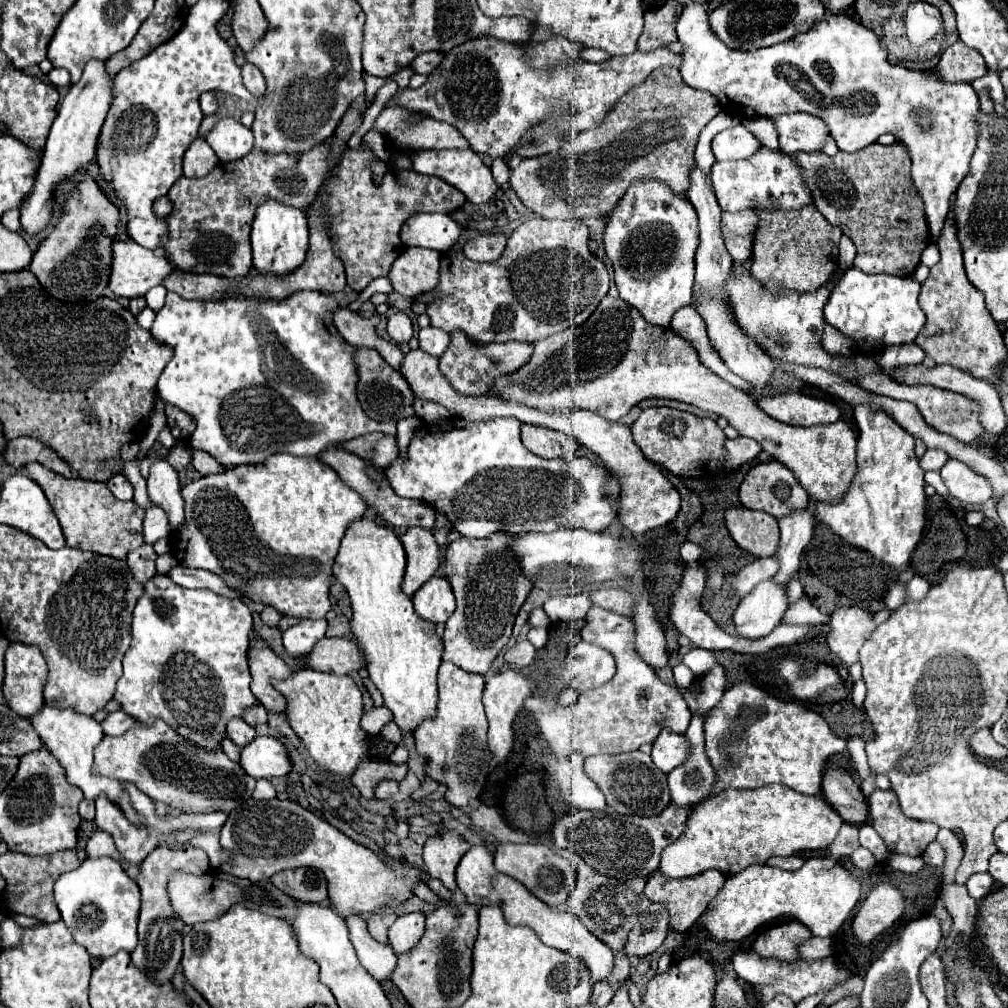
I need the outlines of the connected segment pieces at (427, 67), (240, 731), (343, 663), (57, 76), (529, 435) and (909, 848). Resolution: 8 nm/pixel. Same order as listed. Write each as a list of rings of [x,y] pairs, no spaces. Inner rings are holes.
[[[427,52],[427,54],[417,56],[417,58],[411,62],[411,68],[413,68],[413,72],[427,76],[427,74],[431,74],[431,72],[435,70],[435,66],[441,62],[441,58],[443,58],[443,54]]]
[[[231,718],[227,722],[227,736],[239,746],[243,748],[245,744],[249,744],[255,736],[255,730],[243,720],[243,718]]]
[[[321,638],[313,650],[303,658],[303,662],[297,660],[297,666],[303,668],[311,668],[317,672],[331,672],[331,674],[351,674],[357,672],[359,668],[363,668],[363,658],[361,652],[357,650],[357,642],[355,640],[347,640],[347,638]]]
[[[53,68],[49,72],[49,80],[53,86],[71,86],[71,76],[67,70],[61,70],[61,68]]]
[[[521,424],[521,440],[529,452],[541,458],[571,458],[579,448],[573,436],[535,424]]]
[[[875,790],[869,798],[869,818],[873,820],[873,828],[877,830],[877,834],[883,838],[883,842],[887,844],[887,848],[891,852],[901,852],[901,854],[911,854],[911,856],[919,856],[925,852],[927,844],[935,840],[937,834],[937,826],[933,822],[925,822],[925,820],[913,820],[909,816],[905,816],[899,808],[899,800],[895,796],[893,790]]]

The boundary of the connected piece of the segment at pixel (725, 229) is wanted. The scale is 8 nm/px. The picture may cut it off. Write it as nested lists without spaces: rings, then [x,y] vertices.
[[[741,210],[737,214],[723,212],[721,220],[721,232],[725,238],[725,246],[735,260],[735,264],[743,264],[751,258],[753,242],[755,242],[755,230],[759,224],[759,216],[755,210]]]

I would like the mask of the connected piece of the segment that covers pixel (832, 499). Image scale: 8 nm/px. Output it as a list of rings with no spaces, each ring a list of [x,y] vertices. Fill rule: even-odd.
[[[605,296],[601,300],[597,310],[591,314],[591,318],[585,324],[567,328],[563,332],[549,336],[547,340],[537,342],[529,362],[523,364],[513,374],[507,374],[503,378],[499,376],[485,396],[497,396],[501,400],[511,400],[511,402],[539,408],[545,412],[549,412],[549,410],[589,410],[609,422],[621,420],[635,404],[639,404],[645,398],[671,398],[671,400],[687,402],[705,412],[725,416],[729,420],[729,424],[733,424],[733,428],[739,430],[741,436],[749,436],[749,438],[757,440],[765,452],[769,452],[775,460],[779,460],[781,464],[785,464],[787,468],[793,470],[793,474],[797,476],[801,486],[807,490],[807,494],[815,502],[829,502],[829,504],[841,502],[841,498],[845,498],[845,494],[853,482],[853,476],[857,472],[857,464],[855,464],[855,440],[857,438],[855,438],[855,432],[843,420],[837,420],[837,422],[825,424],[825,426],[811,426],[811,428],[795,426],[793,428],[789,424],[781,424],[781,422],[769,418],[749,394],[733,388],[729,382],[725,382],[723,378],[713,374],[709,368],[705,368],[699,362],[699,356],[689,342],[679,338],[669,328],[649,326],[641,318],[641,314],[637,314],[637,310],[629,308],[627,302],[621,302],[619,298],[611,298],[611,296]]]

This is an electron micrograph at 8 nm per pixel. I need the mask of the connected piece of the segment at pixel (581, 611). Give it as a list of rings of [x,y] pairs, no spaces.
[[[575,594],[575,596],[553,596],[545,602],[543,610],[549,616],[549,620],[555,622],[573,622],[583,620],[587,610],[591,608],[589,594]]]

